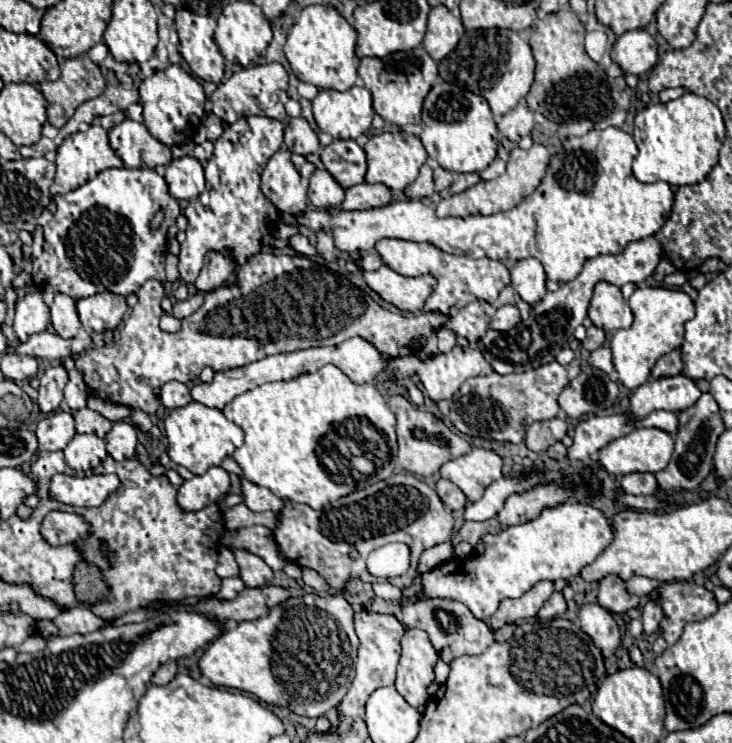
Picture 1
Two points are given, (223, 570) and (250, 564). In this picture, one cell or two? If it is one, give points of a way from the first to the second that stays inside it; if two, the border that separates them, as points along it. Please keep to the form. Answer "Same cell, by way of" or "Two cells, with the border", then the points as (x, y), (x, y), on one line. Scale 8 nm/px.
Two cells, with the border (230, 548), (230, 550), (233, 552), (233, 555), (235, 556), (235, 561), (237, 561), (237, 563), (239, 564), (240, 576)

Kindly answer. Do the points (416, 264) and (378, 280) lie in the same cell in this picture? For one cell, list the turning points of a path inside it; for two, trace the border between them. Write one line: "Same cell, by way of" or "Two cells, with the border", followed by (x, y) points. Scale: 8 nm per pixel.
Two cells, with the border (384, 264), (393, 269), (393, 271), (397, 271), (397, 273), (407, 277), (433, 274), (437, 280), (437, 286), (433, 294), (425, 301), (425, 304)

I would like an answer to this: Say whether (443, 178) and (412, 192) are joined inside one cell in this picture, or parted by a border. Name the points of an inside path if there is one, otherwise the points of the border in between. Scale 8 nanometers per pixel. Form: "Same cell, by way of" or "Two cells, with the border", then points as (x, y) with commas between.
Two cells, with the border (427, 163), (430, 164), (430, 166), (433, 168), (434, 188), (437, 192), (437, 195)

